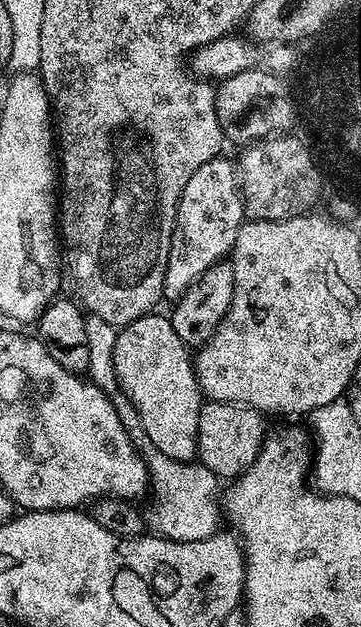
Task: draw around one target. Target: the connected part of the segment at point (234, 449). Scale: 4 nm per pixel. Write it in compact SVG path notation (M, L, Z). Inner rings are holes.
M203 401L200 412L200 424L198 425L198 452L197 461L205 465L212 473L218 475L222 480L233 480L242 471L247 470L253 464L258 454L262 451L262 441L268 433L267 419L262 411L252 406L240 406L236 402L211 402Z

